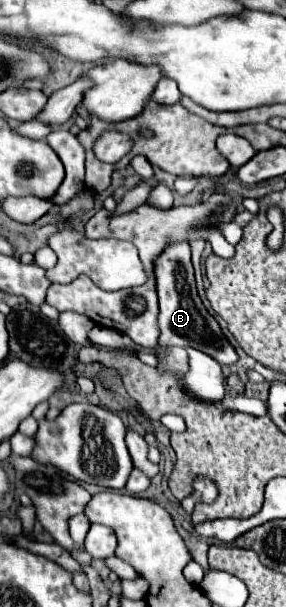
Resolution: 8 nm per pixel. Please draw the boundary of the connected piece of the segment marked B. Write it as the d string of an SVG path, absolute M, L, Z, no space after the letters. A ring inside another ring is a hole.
M175 242L169 248L165 248L157 260L155 260L155 280L157 280L157 296L159 296L159 346L191 346L197 348L211 358L215 358L219 364L233 364L237 362L237 354L233 346L225 340L219 324L215 318L205 310L201 298L197 296L195 288L195 276L191 266L191 246L187 242Z

